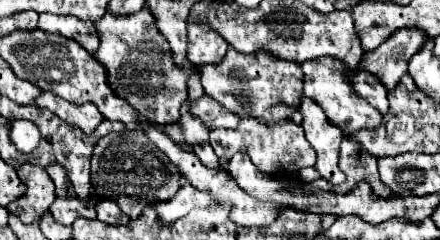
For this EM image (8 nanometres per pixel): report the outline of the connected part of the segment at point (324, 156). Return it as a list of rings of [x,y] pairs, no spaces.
[[[302,96],[300,112],[304,116],[302,128],[306,132],[306,140],[316,150],[316,170],[326,178],[328,182],[342,184],[346,176],[338,168],[338,154],[340,154],[340,142],[344,138],[342,130],[332,126],[324,114],[324,110],[310,98]]]

